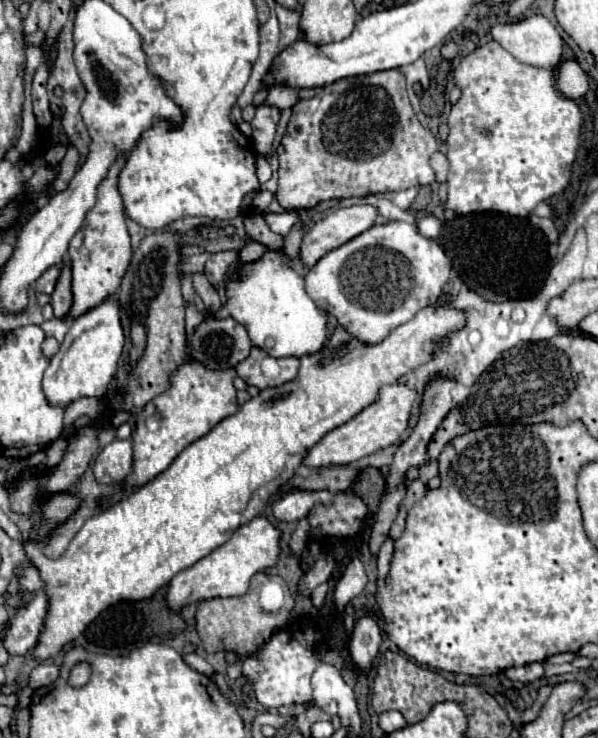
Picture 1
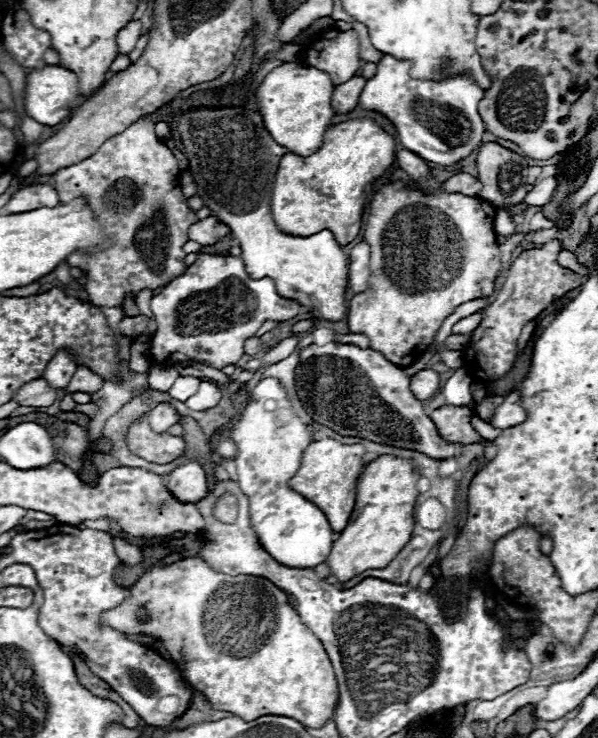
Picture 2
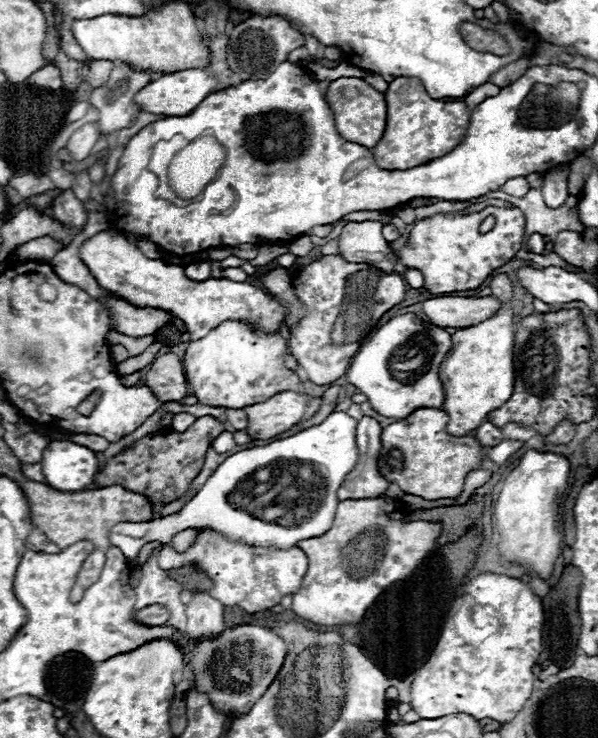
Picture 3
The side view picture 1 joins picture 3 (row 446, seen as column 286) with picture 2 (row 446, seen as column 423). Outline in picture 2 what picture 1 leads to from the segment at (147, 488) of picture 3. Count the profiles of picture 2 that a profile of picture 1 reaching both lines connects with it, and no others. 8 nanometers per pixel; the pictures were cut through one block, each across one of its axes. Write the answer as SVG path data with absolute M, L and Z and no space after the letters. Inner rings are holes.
M146 414L128 426L126 446L134 456L154 464L168 464L184 454L184 440L180 436L170 436L168 432L156 434L148 424Z

